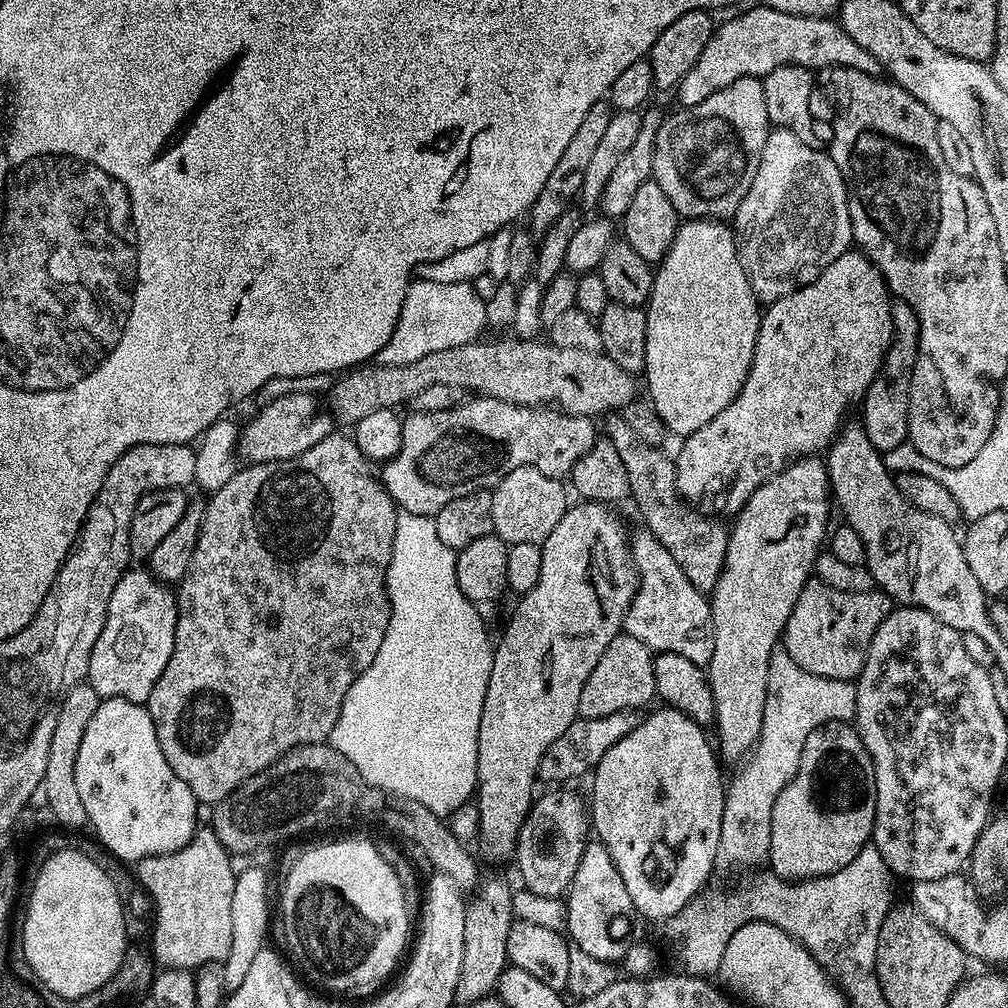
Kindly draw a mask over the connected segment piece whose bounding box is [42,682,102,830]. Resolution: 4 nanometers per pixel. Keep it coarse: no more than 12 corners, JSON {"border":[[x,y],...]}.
{"border":[[91,684],[64,696],[42,787],[64,830],[88,824],[74,762],[101,699]]}

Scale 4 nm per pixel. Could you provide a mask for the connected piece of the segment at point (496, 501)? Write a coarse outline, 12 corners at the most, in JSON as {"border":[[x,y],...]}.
{"border":[[530,466],[491,489],[493,533],[543,544],[570,507]]}

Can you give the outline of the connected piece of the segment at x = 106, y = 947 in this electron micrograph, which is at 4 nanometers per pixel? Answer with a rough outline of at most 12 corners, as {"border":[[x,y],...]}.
{"border":[[78,850],[55,852],[19,938],[37,981],[78,999],[130,947],[125,901]]}

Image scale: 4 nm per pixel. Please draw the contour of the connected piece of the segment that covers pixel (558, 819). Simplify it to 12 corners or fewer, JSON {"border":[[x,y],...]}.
{"border":[[571,787],[548,790],[516,839],[523,887],[563,897],[590,836]]}

